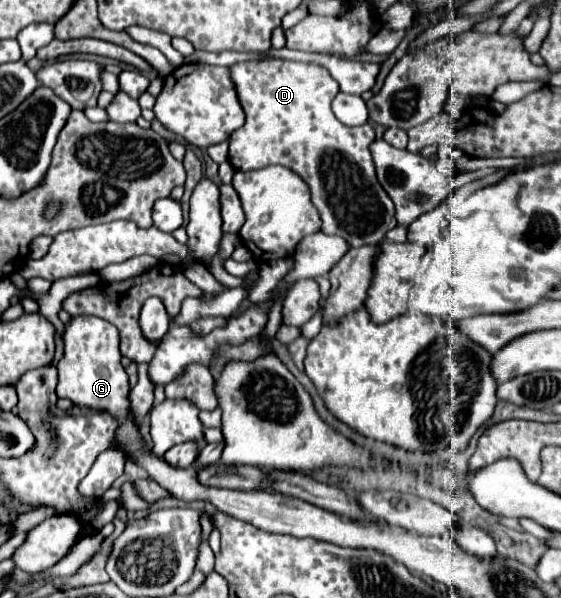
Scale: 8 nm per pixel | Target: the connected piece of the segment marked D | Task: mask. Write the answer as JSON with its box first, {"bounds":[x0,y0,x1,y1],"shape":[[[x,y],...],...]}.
{"bounds":[230,59,396,247],"shape":[[[282,59],[236,63],[230,67],[230,73],[246,113],[246,123],[230,135],[230,165],[238,171],[254,171],[268,165],[292,169],[310,187],[310,197],[320,213],[324,233],[344,237],[350,247],[382,243],[386,231],[396,227],[396,217],[394,203],[382,185],[378,185],[374,173],[374,161],[368,149],[374,141],[374,129],[370,125],[346,127],[334,117],[330,103],[338,93],[338,83],[330,77],[330,73],[314,63],[294,63]]]}

